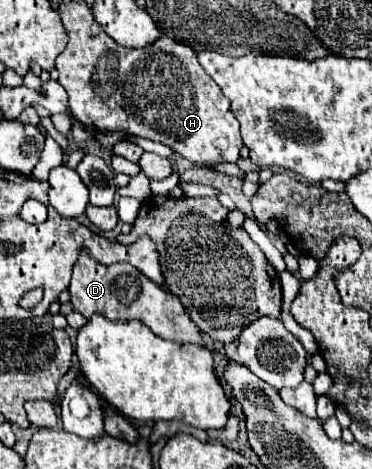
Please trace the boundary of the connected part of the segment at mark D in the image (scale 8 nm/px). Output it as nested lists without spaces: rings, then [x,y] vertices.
[[[84,251],[74,265],[68,291],[70,291],[70,303],[74,305],[74,311],[82,313],[86,319],[90,319],[94,313],[100,313],[112,321],[138,319],[144,325],[148,325],[154,335],[162,339],[202,345],[202,337],[196,323],[192,323],[188,311],[184,311],[176,295],[164,291],[160,285],[150,281],[144,273],[140,273],[130,263],[116,263],[112,267],[104,267]]]

